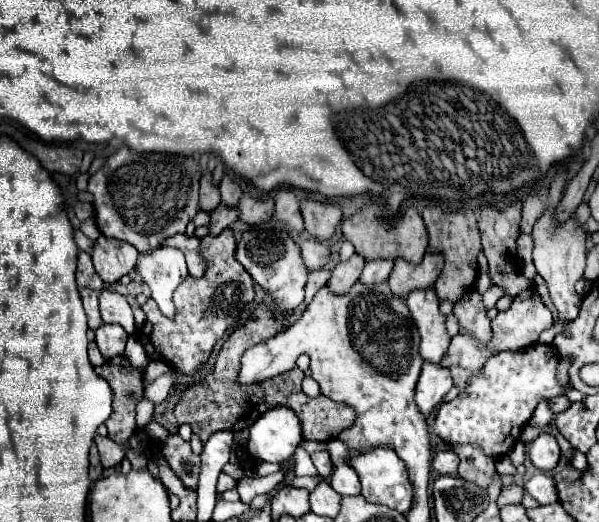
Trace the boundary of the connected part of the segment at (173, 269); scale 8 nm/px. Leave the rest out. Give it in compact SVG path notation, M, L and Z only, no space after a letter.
M160 248L148 254L140 254L136 262L136 272L140 274L142 282L148 284L158 308L168 318L172 318L172 292L188 276L182 252L176 248Z

